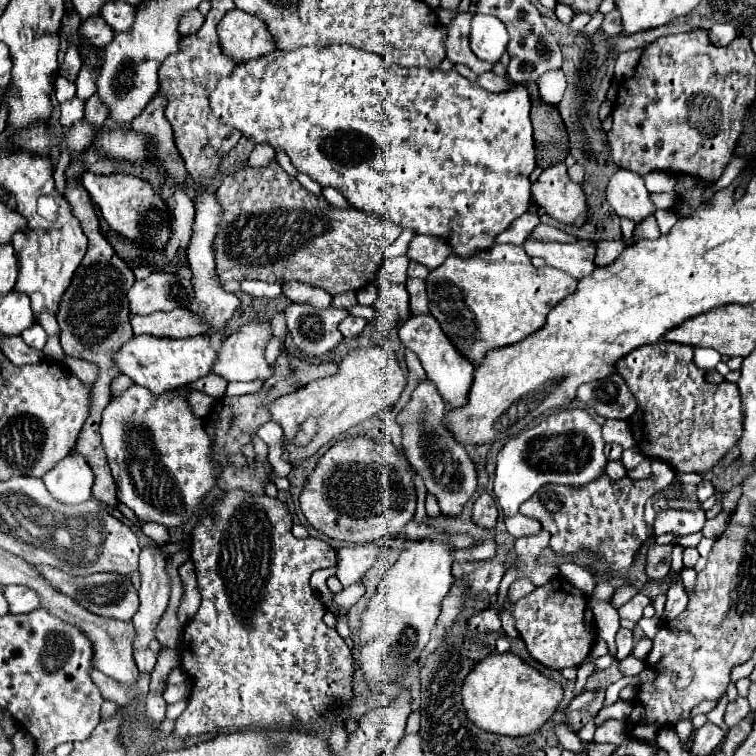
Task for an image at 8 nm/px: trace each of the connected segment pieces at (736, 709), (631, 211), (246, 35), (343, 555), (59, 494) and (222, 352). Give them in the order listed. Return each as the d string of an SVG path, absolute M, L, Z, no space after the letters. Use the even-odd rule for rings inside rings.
M739 696L735 702L727 704L725 722L727 722L729 728L733 728L733 726L737 726L747 714L749 714L749 702L747 702L747 698L741 698L741 696Z
M619 170L607 186L607 202L621 218L629 218L633 222L643 222L657 208L649 200L649 192L639 174L631 170Z
M237 8L223 16L217 24L217 34L223 54L235 62L247 62L275 50L273 36L265 30L265 24Z
M363 544L363 546L345 546L339 548L339 564L337 564L337 578L343 586L353 584L361 578L377 560L379 556L377 544Z
M69 454L43 476L43 482L55 500L63 504L79 504L91 498L93 474L85 458Z
M249 322L233 332L221 342L217 350L217 362L211 372L225 378L227 382L235 380L267 380L273 374L265 362L263 350L271 338L269 322Z

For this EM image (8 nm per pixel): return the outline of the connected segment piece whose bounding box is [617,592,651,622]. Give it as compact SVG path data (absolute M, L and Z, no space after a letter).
M635 594L627 604L619 606L617 612L619 612L619 618L625 618L625 620L631 620L631 622L639 622L639 618L643 616L643 608L649 604L651 600L645 596L645 594Z

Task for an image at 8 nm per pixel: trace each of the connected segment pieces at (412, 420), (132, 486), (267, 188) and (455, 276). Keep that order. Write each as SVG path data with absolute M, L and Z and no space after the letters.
M419 380L417 388L411 394L411 400L399 410L397 424L401 426L401 438L403 448L407 452L407 460L413 466L413 470L423 478L427 494L433 494L437 498L437 504L445 518L455 518L463 512L465 502L473 496L477 488L477 474L465 448L445 428L445 412L447 404L443 402L433 382Z
M133 384L119 396L111 394L109 406L103 410L99 430L101 446L117 482L117 498L143 522L157 522L167 528L179 528L199 510L201 500L217 486L217 480L223 472L223 466L213 460L213 442L205 434L201 418L197 418L187 404L189 392L191 388L183 386L155 396L149 390Z
M277 162L267 168L243 168L227 176L217 188L217 202L223 210L215 236L215 270L221 282L229 280L265 280L285 284L291 280L307 282L327 290L331 296L349 290L361 290L371 284L385 264L385 250L395 242L403 228L373 218L357 208L333 208L323 196L307 192L297 178L289 176Z
M495 244L493 250L475 254L469 262L449 256L425 282L431 314L459 354L473 366L479 366L489 350L521 342L537 332L545 324L549 310L559 302L553 300L559 298L553 296L557 290L545 282L545 276L541 280L539 268L515 244Z

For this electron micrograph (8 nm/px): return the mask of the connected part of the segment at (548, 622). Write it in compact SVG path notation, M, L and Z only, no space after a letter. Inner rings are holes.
M563 578L537 586L529 596L513 604L513 616L527 652L545 668L563 670L577 666L595 642L595 626L585 624L585 594Z

